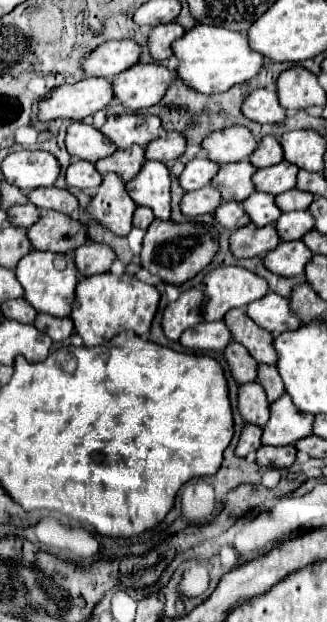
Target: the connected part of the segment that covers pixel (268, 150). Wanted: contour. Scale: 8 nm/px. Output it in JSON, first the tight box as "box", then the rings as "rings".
{"box":[250,136,284,168],"rings":[[[266,136],[258,142],[258,148],[252,152],[250,162],[258,168],[266,168],[284,160],[284,152],[280,150],[280,142],[274,136]]]}

